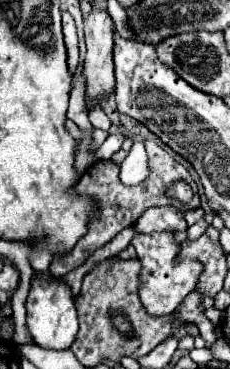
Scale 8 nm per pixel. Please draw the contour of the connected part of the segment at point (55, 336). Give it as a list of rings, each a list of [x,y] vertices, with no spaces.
[[[35,271],[27,297],[27,325],[37,345],[47,349],[67,349],[77,335],[77,311],[71,287],[49,271]]]

